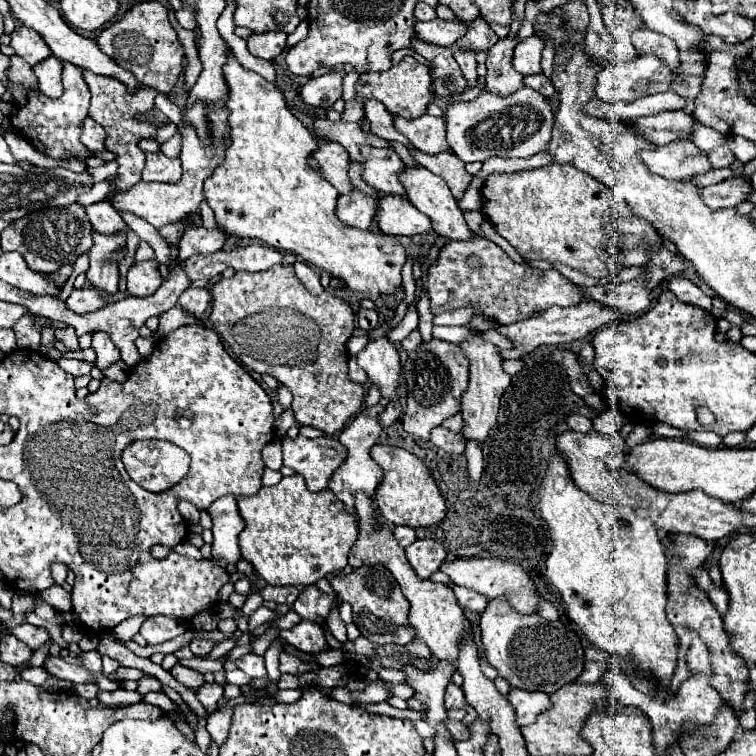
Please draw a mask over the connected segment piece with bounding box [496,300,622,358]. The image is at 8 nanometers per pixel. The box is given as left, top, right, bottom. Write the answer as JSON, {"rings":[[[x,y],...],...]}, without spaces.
{"rings":[[[580,302],[576,306],[568,306],[568,308],[560,308],[560,306],[552,306],[548,310],[544,310],[538,316],[532,316],[528,320],[510,324],[510,326],[498,326],[496,330],[500,334],[506,334],[506,338],[512,342],[512,348],[508,350],[500,350],[500,356],[512,356],[512,358],[522,358],[526,354],[530,354],[534,348],[542,346],[542,344],[566,344],[566,342],[574,342],[584,338],[586,334],[594,332],[596,328],[620,320],[622,314],[618,314],[616,310],[608,310],[606,306],[596,306],[596,302]]]}

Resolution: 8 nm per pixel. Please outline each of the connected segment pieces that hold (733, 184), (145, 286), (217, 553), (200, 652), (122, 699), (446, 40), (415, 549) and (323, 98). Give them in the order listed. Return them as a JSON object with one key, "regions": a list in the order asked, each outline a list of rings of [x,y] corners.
{"regions":[[[[742,176],[730,178],[712,186],[706,186],[700,190],[704,202],[712,210],[722,210],[722,208],[734,208],[736,204],[744,202],[746,196],[752,192],[750,182],[746,182]]],[[[148,260],[148,262],[138,262],[130,266],[128,270],[128,292],[132,296],[150,296],[154,294],[162,284],[162,276],[158,272],[158,264]]],[[[222,496],[216,500],[208,512],[212,514],[212,562],[220,568],[236,566],[242,560],[240,554],[240,544],[238,544],[238,534],[244,528],[244,520],[238,514],[236,498],[234,496]]],[[[196,638],[190,642],[190,650],[196,654],[196,656],[206,656],[210,650],[212,650],[212,642],[210,640],[202,640],[202,638]]],[[[100,690],[98,692],[98,700],[104,704],[104,706],[130,706],[130,704],[136,704],[142,696],[136,694],[136,692],[128,692],[128,690],[114,690],[114,692],[108,692],[108,690]]],[[[434,18],[430,22],[414,22],[414,36],[418,40],[436,46],[452,46],[464,34],[466,34],[466,24],[460,20],[448,22],[448,20]]],[[[418,538],[404,552],[406,552],[406,558],[412,564],[414,572],[422,580],[428,580],[446,558],[442,544],[436,540],[430,540],[430,538]]],[[[330,72],[326,76],[310,78],[300,86],[302,100],[310,106],[330,108],[342,96],[342,72]]]]}

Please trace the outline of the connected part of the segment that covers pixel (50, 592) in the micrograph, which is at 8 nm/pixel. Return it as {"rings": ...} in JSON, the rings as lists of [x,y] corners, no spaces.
{"rings":[[[54,584],[54,586],[50,586],[48,590],[40,592],[40,598],[42,598],[44,602],[48,602],[50,606],[54,606],[56,610],[62,610],[62,612],[72,610],[70,594],[68,594],[68,592],[66,592],[62,586],[58,586],[58,584]]]}

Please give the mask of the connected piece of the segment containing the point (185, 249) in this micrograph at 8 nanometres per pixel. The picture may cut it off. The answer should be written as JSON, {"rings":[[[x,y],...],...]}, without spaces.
{"rings":[[[200,226],[200,228],[186,230],[178,242],[178,260],[184,262],[194,254],[214,254],[224,246],[224,240],[226,236],[218,228],[206,230]]]}

